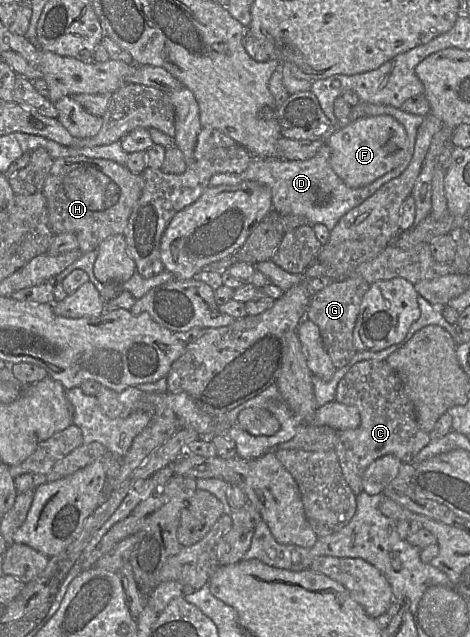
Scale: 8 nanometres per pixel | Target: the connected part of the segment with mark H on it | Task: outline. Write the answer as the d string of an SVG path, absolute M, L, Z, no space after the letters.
M84 156L55 159L42 189L49 227L55 235L74 234L82 254L96 250L106 238L124 233L144 185L142 174L134 174L112 160Z

